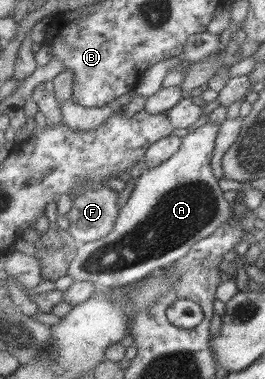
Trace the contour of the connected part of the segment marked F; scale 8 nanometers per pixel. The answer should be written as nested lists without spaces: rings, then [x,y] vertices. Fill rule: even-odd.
[[[111,188],[82,190],[65,215],[69,221],[68,233],[78,243],[103,238],[115,227],[119,208],[118,193]]]

